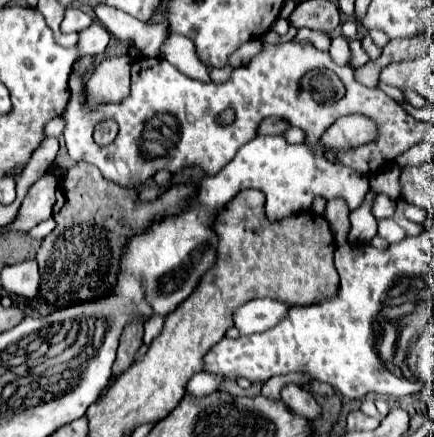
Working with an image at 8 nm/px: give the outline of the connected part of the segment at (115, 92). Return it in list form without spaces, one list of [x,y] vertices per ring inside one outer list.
[[[111,56],[95,66],[85,84],[85,106],[95,108],[101,104],[117,104],[129,96],[129,56]]]

